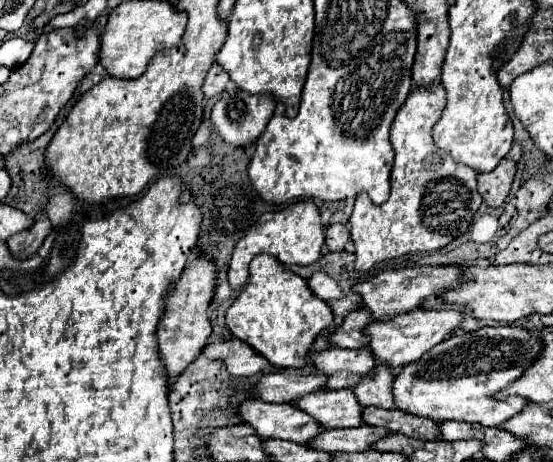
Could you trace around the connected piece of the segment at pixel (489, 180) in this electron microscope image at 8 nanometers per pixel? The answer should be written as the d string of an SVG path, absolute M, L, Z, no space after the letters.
M505 158L505 160L501 160L501 164L493 172L479 174L477 190L479 190L479 194L487 206L491 206L491 208L503 206L503 202L511 190L515 170L517 170L517 164L509 162Z

